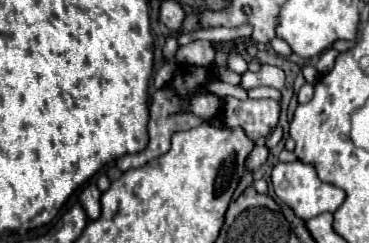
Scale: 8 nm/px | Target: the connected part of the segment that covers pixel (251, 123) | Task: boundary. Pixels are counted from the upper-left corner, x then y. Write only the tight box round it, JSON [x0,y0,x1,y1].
[220,98,280,140]

